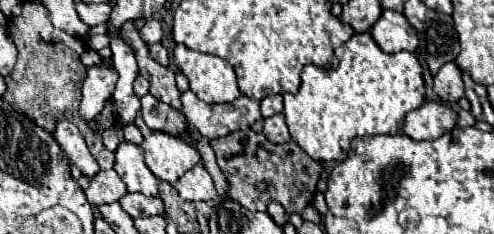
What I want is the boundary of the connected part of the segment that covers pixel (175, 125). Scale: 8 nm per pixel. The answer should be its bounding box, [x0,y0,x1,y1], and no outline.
[141,93,191,141]

